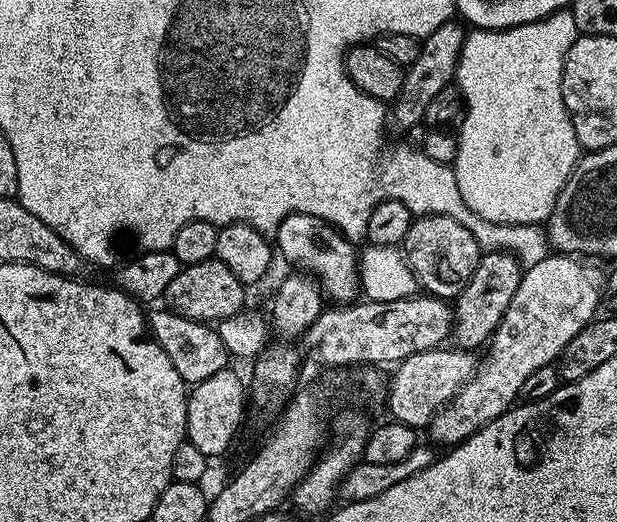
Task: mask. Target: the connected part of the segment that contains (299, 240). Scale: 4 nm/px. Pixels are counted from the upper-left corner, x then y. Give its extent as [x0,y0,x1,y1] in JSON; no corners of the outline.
[272,215,360,305]

